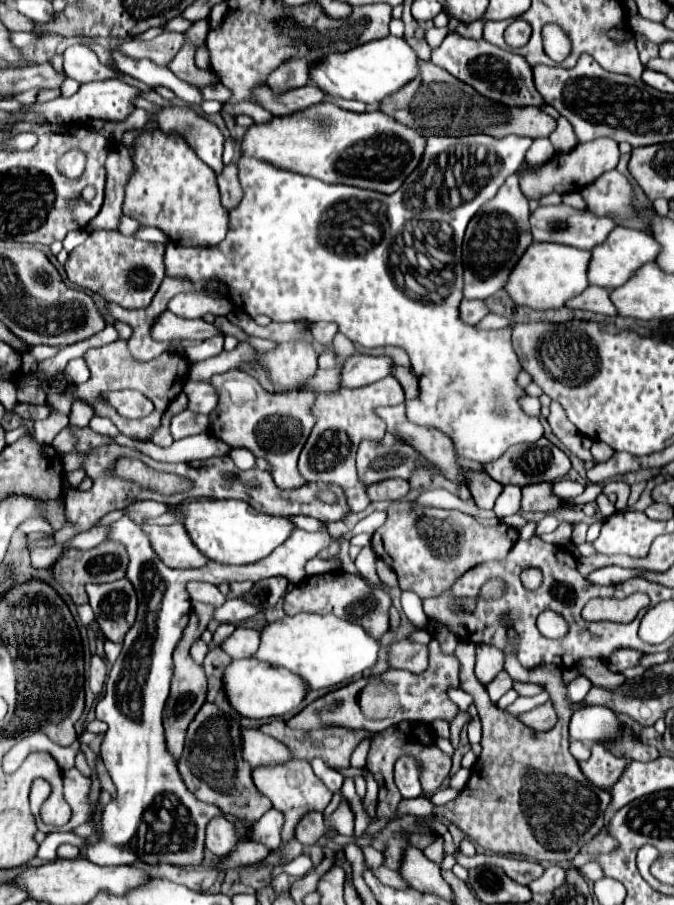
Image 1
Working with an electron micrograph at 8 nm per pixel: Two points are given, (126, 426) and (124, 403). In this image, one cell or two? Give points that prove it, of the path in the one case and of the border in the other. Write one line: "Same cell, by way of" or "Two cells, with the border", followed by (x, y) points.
Two cells, with the border (104, 396), (104, 398), (110, 403), (110, 406), (113, 406), (122, 416), (125, 416), (126, 418), (143, 418), (147, 415), (150, 415), (153, 411)

